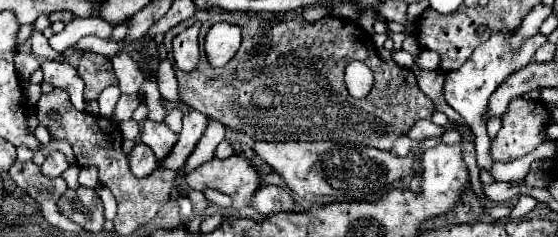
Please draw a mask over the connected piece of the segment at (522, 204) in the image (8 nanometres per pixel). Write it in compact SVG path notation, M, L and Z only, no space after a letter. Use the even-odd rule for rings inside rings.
M525 195L519 197L519 199L517 199L517 205L513 207L513 211L511 211L511 215L509 215L509 219L521 219L521 217L525 217L535 205L537 205L535 199L525 197Z

